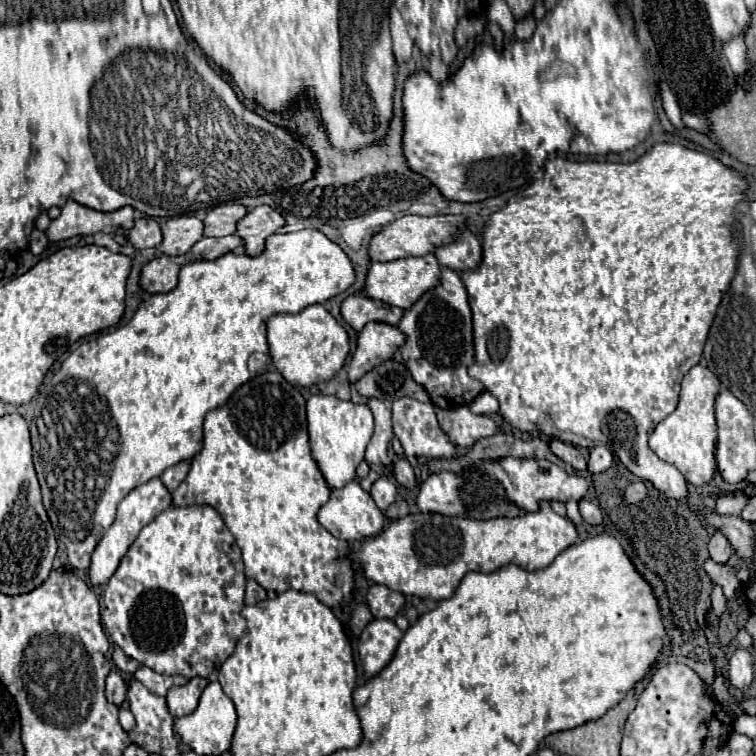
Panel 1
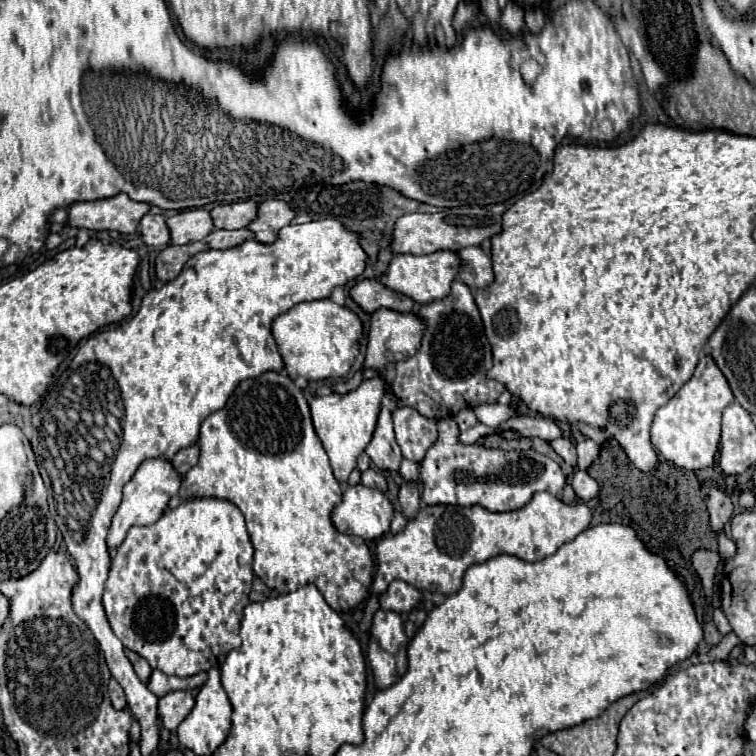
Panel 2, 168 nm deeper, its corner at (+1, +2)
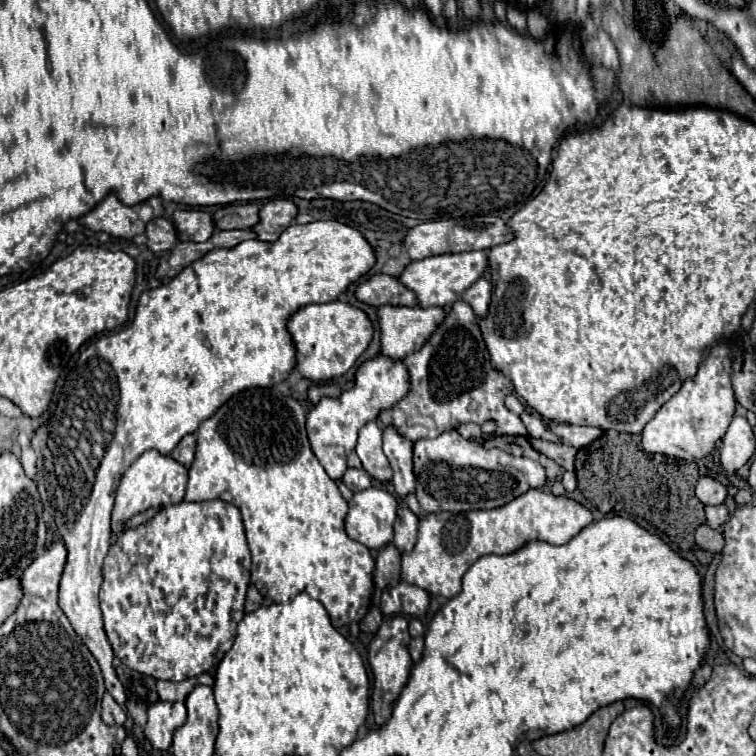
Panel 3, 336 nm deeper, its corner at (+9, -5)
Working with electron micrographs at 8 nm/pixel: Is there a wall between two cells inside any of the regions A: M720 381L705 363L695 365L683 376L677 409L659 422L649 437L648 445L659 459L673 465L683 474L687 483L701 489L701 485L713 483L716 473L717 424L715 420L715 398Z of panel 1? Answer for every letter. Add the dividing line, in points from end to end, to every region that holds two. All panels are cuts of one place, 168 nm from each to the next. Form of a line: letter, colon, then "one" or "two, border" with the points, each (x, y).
A: one

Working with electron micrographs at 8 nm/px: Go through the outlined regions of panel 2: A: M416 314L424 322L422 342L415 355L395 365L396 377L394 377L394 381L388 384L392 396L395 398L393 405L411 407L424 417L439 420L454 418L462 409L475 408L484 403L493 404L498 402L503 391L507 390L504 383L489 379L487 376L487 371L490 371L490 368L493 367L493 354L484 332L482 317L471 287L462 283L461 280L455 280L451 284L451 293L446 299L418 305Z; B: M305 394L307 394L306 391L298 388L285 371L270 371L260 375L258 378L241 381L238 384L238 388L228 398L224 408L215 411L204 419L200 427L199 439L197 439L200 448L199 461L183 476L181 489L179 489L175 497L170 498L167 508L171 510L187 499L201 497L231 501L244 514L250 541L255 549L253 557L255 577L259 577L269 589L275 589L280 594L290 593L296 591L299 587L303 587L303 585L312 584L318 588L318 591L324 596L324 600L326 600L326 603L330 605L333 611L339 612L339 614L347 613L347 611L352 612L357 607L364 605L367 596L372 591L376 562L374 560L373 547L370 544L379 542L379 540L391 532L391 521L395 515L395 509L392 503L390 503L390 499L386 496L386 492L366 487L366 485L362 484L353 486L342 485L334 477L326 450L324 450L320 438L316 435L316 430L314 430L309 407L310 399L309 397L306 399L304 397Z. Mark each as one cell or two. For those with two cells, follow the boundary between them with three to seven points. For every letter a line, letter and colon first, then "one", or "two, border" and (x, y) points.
A: one
B: two, border (344, 485), (341, 500), (331, 511), (331, 520), (341, 532), (361, 536), (370, 543)

